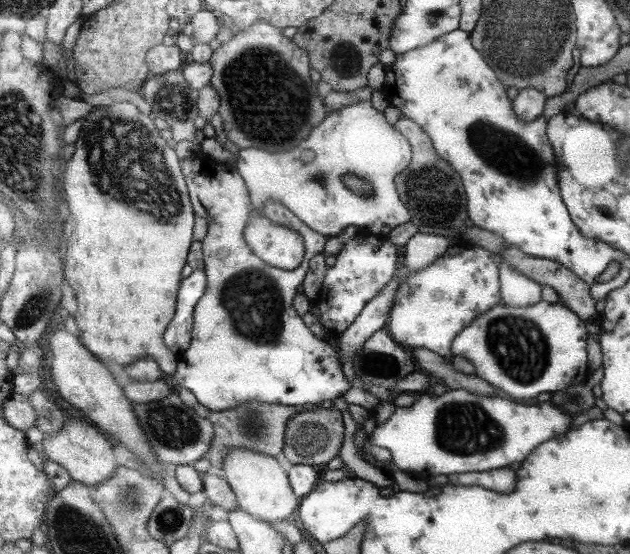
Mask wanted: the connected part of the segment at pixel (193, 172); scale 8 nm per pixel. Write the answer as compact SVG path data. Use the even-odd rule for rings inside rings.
M199 152L182 161L189 201L194 215L202 217L208 230L199 242L204 264L205 294L193 310L189 348L176 361L172 378L190 390L198 404L208 410L228 410L249 400L266 404L305 407L342 396L350 384L342 375L337 354L326 340L318 339L302 323L293 307L296 288L303 283L308 260L322 253L326 238L306 227L292 212L274 200L263 203L262 217L296 231L304 243L301 264L293 270L273 268L245 244L245 228L252 204L245 181L232 164L217 163Z

